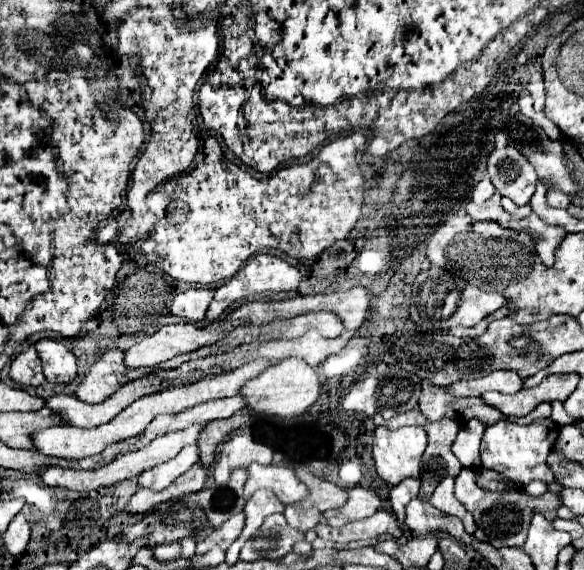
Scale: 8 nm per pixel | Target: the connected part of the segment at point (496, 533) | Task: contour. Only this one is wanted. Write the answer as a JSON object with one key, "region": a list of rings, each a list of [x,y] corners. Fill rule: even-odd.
{"region":[[[462,468],[456,478],[456,498],[472,512],[476,522],[474,536],[482,542],[492,544],[494,548],[508,548],[508,546],[522,546],[526,540],[526,532],[530,526],[530,518],[534,510],[540,510],[544,504],[544,496],[534,498],[526,494],[522,488],[510,492],[488,492],[476,486],[476,472],[470,468]]]}

